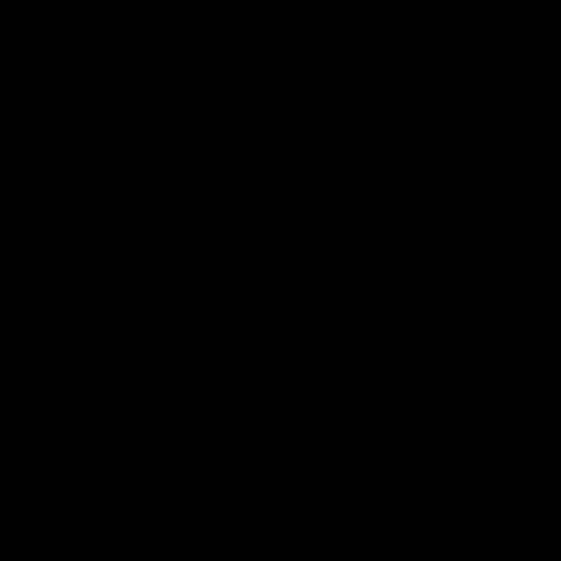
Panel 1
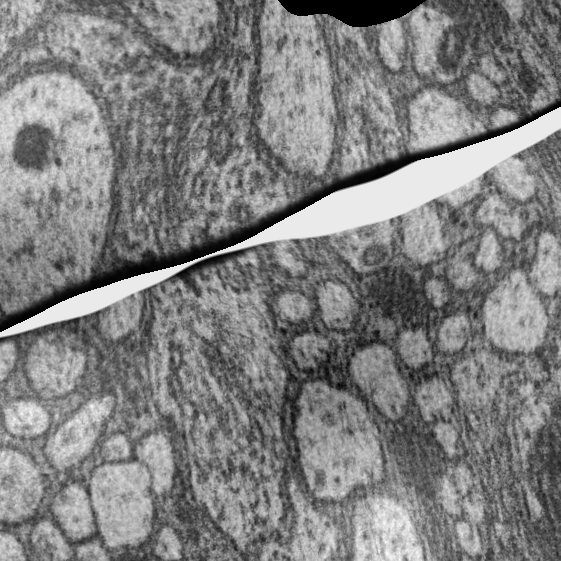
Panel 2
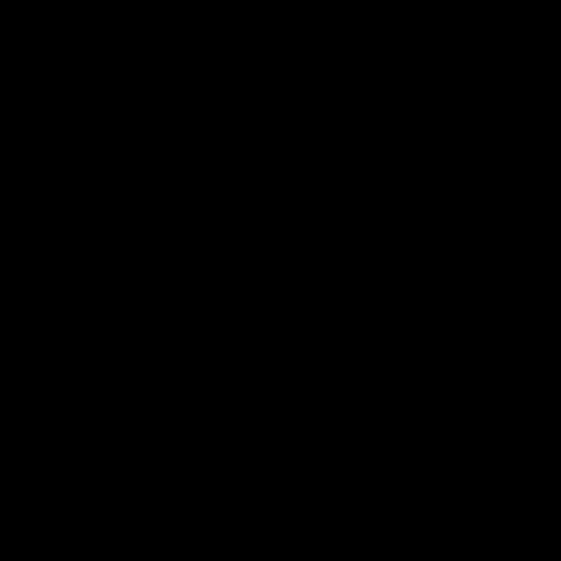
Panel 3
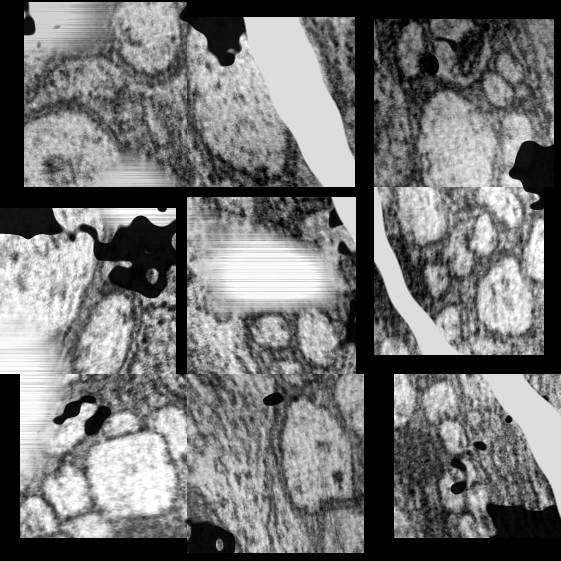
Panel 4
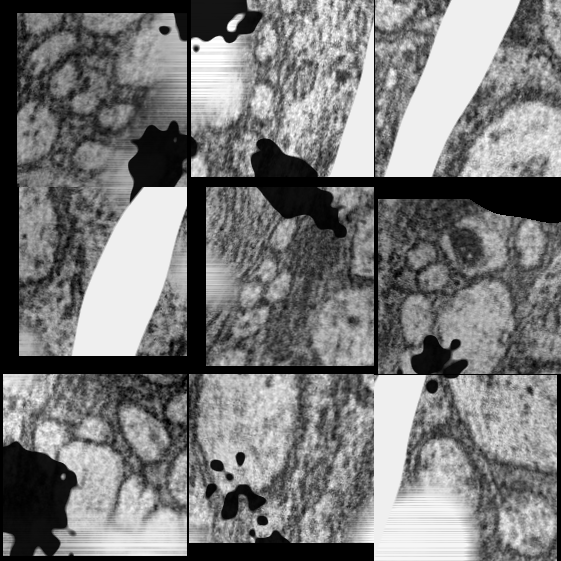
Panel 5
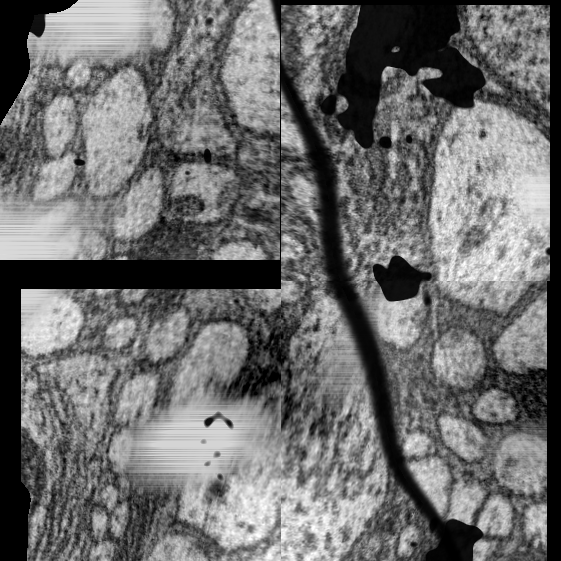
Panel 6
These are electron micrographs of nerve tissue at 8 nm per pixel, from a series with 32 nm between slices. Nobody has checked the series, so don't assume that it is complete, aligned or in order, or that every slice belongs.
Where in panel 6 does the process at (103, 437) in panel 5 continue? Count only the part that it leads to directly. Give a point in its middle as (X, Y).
(418, 445)

